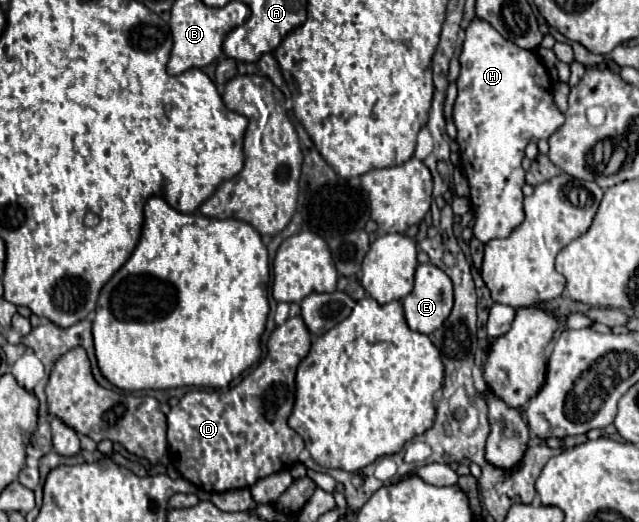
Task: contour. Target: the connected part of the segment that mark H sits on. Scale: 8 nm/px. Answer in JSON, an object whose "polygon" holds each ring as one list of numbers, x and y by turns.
{"polygon":[[473,19,465,31,463,53,459,57,461,73,457,79,457,99,453,107,453,121,457,125,457,143,461,153,461,163,471,187,471,205,475,211,473,233,481,243,497,237,507,237,525,221,523,211,523,185,525,171,521,167,525,147,529,141,549,139,563,123,565,115,557,109,549,73,537,53,517,47,513,41,503,39,487,21]]}

